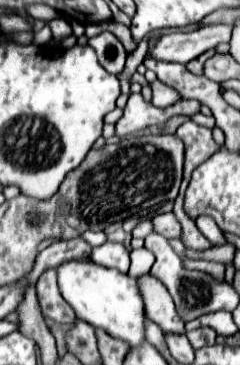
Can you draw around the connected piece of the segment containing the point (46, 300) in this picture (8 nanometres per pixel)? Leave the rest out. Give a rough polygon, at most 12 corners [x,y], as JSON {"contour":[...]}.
{"contour":[[56,270],[36,284],[40,310],[58,324],[72,324],[74,310],[60,296]]}

